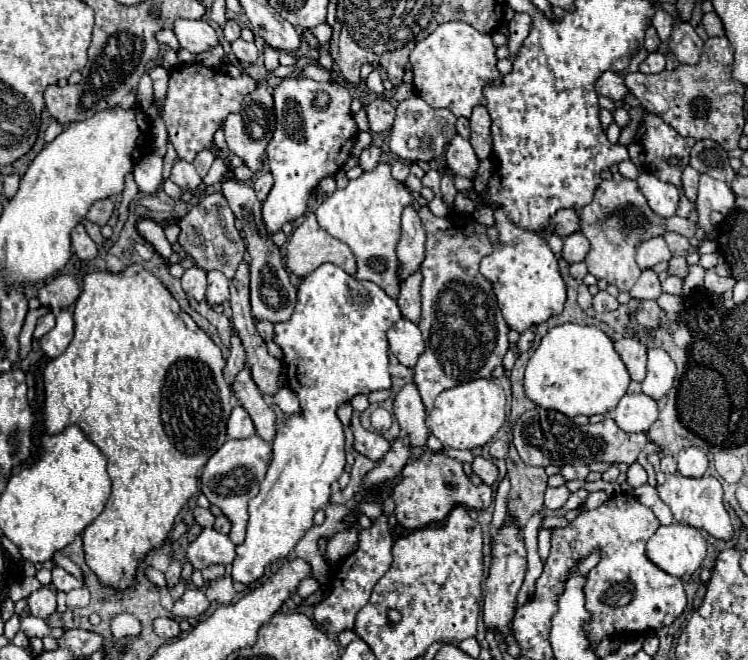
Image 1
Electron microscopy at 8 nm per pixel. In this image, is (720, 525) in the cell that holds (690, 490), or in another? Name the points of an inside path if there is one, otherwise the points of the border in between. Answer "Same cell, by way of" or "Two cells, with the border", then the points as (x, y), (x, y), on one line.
Same cell, by way of (704, 506)

